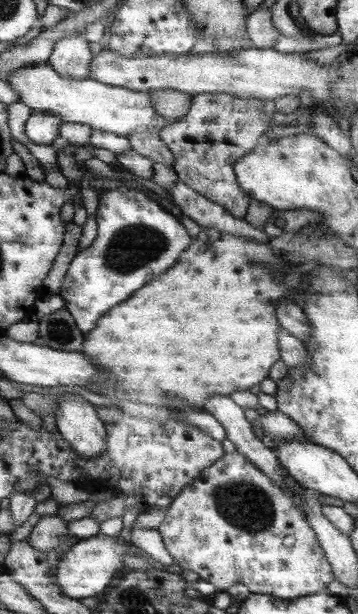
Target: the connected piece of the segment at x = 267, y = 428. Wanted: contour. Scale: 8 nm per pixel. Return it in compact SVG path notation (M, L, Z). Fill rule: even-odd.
M268 411L253 424L260 426L264 435L270 438L273 442L275 440L303 440L310 441L308 435L304 433L304 429L300 424L286 416L282 411Z

